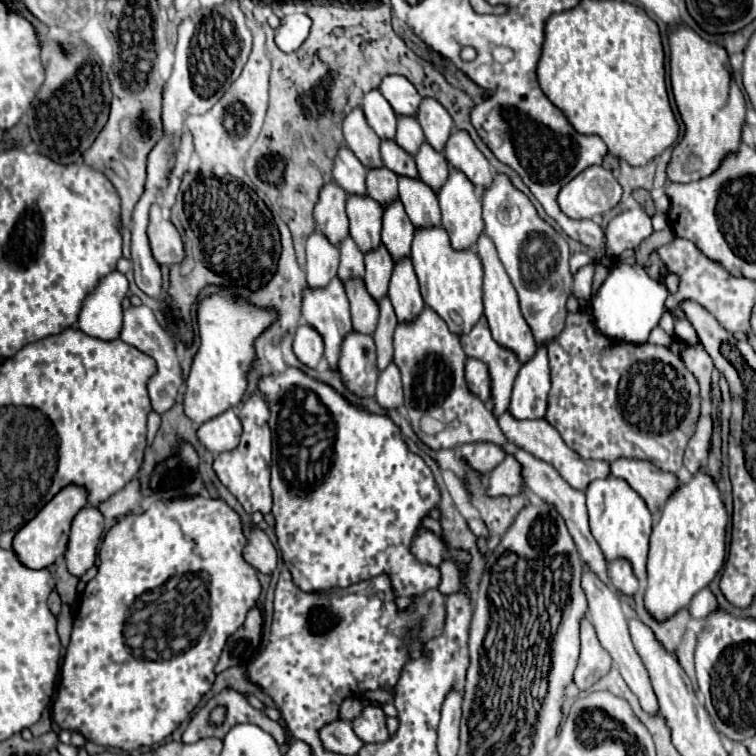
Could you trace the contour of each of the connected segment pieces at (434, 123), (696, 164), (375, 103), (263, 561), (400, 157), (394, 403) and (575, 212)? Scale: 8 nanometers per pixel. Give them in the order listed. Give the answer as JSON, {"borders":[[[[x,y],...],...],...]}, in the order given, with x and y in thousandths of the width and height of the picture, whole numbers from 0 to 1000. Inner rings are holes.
{"borders":[[[[560,131],[554,149],[552,149],[552,160],[562,176],[562,187],[575,200],[583,202],[589,197],[589,189],[594,187],[594,181],[599,176],[597,152],[575,131]]],[[[906,33],[885,44],[885,62],[888,115],[893,139],[906,163],[906,179],[890,197],[882,237],[890,242],[911,242],[943,231],[959,208],[975,202],[985,165],[985,131],[978,115],[967,110],[967,86],[956,62],[930,54]]],[[[488,120],[480,131],[480,152],[504,187],[520,187],[525,176],[525,152],[501,120]]],[[[335,697],[329,718],[321,729],[321,739],[343,758],[348,761],[358,761],[366,750],[366,729],[361,724],[361,718],[356,716],[356,710],[343,700]]],[[[504,189],[504,208],[512,224],[517,224],[522,231],[528,234],[541,234],[541,237],[552,237],[552,221],[549,221],[549,210],[536,202],[530,194],[525,194],[525,189]]],[[[517,480],[507,493],[501,493],[496,528],[507,541],[530,541],[533,538],[530,496],[528,496],[522,480]]],[[[776,221],[737,258],[739,276],[755,290],[784,290],[803,282],[821,266],[821,245],[808,226]]]]}

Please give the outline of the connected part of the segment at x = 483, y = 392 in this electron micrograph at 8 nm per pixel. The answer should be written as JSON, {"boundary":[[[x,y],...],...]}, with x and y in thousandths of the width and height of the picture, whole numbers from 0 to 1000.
{"boundary":[[[618,475],[615,480],[615,504],[620,517],[634,525],[639,533],[647,530],[647,493],[634,475]]]}

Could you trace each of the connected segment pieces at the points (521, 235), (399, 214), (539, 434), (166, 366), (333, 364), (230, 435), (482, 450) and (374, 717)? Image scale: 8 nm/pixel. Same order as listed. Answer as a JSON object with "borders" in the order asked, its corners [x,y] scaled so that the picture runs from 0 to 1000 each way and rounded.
{"borders":[[[[657,231],[652,237],[652,245],[639,255],[639,292],[642,292],[642,308],[644,313],[655,321],[660,343],[687,390],[689,398],[689,414],[697,425],[697,430],[705,438],[708,454],[710,456],[726,456],[731,448],[739,446],[739,440],[747,433],[747,419],[750,419],[750,396],[755,390],[755,356],[753,356],[753,324],[750,319],[726,298],[721,295],[697,258],[684,253],[676,239],[668,231]]],[[[530,266],[515,271],[507,279],[507,308],[504,319],[512,327],[515,337],[522,348],[544,340],[544,321],[546,321],[546,298],[541,295],[541,287],[536,284]]],[[[668,546],[668,549],[663,549],[663,554],[657,554],[657,557],[660,557],[663,570],[668,573],[668,578],[671,578],[676,586],[681,586],[684,591],[700,597],[700,599],[708,602],[710,607],[729,612],[729,615],[739,623],[739,628],[742,628],[758,647],[774,649],[782,636],[787,636],[787,634],[803,634],[803,631],[808,628],[806,615],[803,615],[800,610],[769,607],[769,602],[763,602],[758,594],[753,594],[753,591],[747,589],[747,583],[742,581],[742,575],[737,573],[737,567],[731,567],[721,554],[708,554],[708,557],[694,554],[694,557],[684,557],[684,554],[679,554],[673,546]]],[[[192,403],[171,406],[163,414],[163,435],[160,435],[157,448],[165,451],[168,456],[176,456],[187,467],[192,467],[192,470],[197,470],[197,472],[205,475],[208,493],[197,501],[197,525],[200,525],[202,544],[208,544],[210,549],[216,549],[221,541],[229,538],[231,525],[234,525],[234,517],[242,509],[242,496],[239,496],[237,475],[231,470],[231,454],[229,454],[229,448],[213,435],[213,430],[208,427],[202,411],[197,406],[192,406]]],[[[443,366],[435,380],[430,382],[403,382],[401,390],[401,409],[398,409],[401,422],[427,446],[430,454],[430,475],[435,480],[435,485],[440,491],[448,488],[448,472],[451,472],[451,456],[456,451],[456,446],[464,440],[464,417],[462,417],[462,398],[456,390],[456,380],[454,374]]],[[[300,541],[298,546],[271,557],[261,567],[261,578],[271,589],[271,594],[284,602],[308,597],[319,578],[319,560],[313,546],[308,541]]],[[[652,586],[610,589],[610,602],[620,618],[636,628],[647,628],[668,607],[668,599],[660,591],[652,591]]],[[[485,933],[467,954],[467,967],[480,983],[504,983],[515,975],[509,962],[509,943],[501,933]]]]}

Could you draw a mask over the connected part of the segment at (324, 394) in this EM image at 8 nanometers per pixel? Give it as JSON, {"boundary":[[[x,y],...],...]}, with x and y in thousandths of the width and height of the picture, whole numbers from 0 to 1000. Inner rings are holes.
{"boundary":[[[380,485],[374,496],[345,499],[343,515],[353,522],[358,541],[358,679],[364,684],[369,726],[388,761],[388,771],[401,782],[433,782],[438,776],[462,776],[509,758],[517,766],[528,808],[541,806],[546,790],[578,779],[583,771],[581,750],[557,745],[544,731],[544,718],[557,700],[560,687],[581,668],[583,655],[570,620],[554,602],[546,602],[538,594],[528,565],[509,549],[491,549],[462,536],[435,509],[417,504],[388,485]]]}

